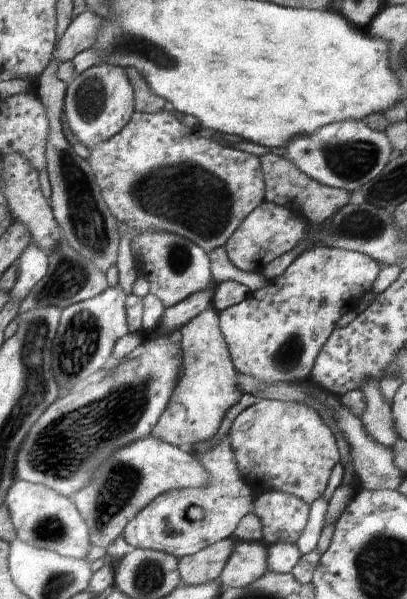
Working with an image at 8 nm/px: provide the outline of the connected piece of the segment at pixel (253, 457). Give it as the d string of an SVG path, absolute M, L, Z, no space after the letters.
M260 399L236 416L227 436L236 440L240 468L244 468L244 476L252 484L289 493L309 506L323 496L333 467L341 462L341 450L332 428L307 403Z

